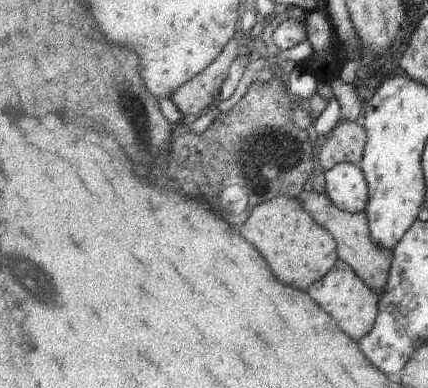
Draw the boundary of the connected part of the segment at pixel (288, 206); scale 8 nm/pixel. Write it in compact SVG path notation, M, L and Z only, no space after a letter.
M279 196L257 206L243 227L243 237L261 249L283 283L301 289L321 281L341 261L336 236L304 208L300 199L291 196Z

